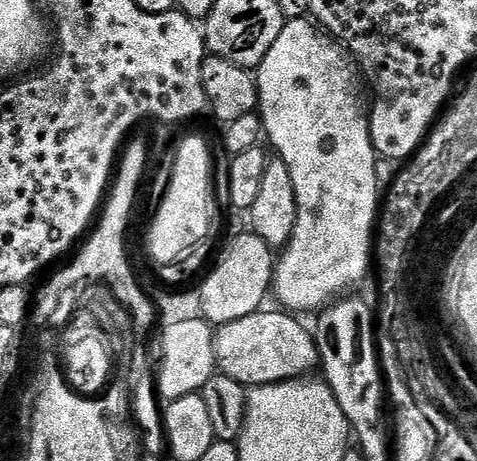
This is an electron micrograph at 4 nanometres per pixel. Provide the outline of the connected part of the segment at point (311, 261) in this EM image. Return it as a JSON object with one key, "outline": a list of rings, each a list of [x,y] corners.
{"outline":[[[309,20],[286,21],[283,32],[279,32],[279,40],[275,40],[275,44],[271,44],[271,52],[267,52],[267,56],[262,60],[260,66],[256,67],[255,77],[263,134],[267,142],[269,138],[270,144],[277,149],[274,150],[276,157],[284,160],[291,172],[291,180],[295,184],[295,204],[297,205],[295,228],[291,232],[289,243],[280,251],[273,268],[271,294],[274,299],[277,297],[282,302],[280,305],[286,311],[296,312],[298,315],[309,314],[312,310],[320,312],[334,300],[348,295],[352,291],[349,290],[352,286],[359,285],[368,274],[369,277],[371,274],[371,251],[375,246],[375,223],[379,218],[379,194],[377,198],[377,162],[379,163],[379,155],[373,149],[373,141],[369,135],[369,115],[366,103],[361,103],[363,82],[359,77],[359,70],[354,59],[328,33],[322,32]]]}

